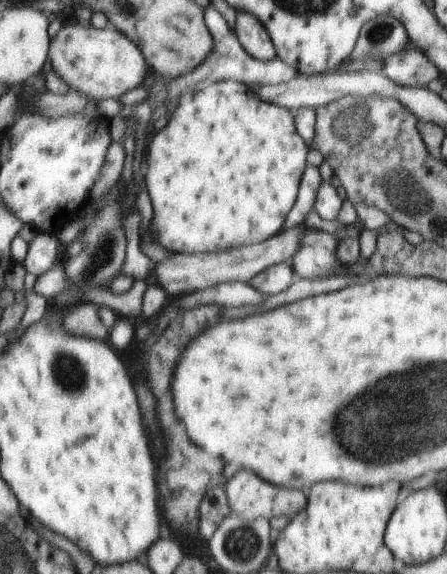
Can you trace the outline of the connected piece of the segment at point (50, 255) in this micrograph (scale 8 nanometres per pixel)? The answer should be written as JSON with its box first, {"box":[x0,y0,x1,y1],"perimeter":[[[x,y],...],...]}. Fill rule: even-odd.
{"box":[24,232,60,277],"perimeter":[[[39,232],[38,236],[30,243],[29,251],[24,266],[27,272],[42,277],[50,269],[54,269],[60,253],[60,237],[48,232]]]}

